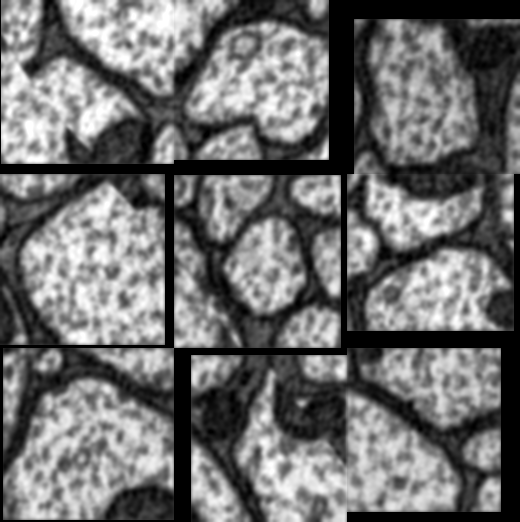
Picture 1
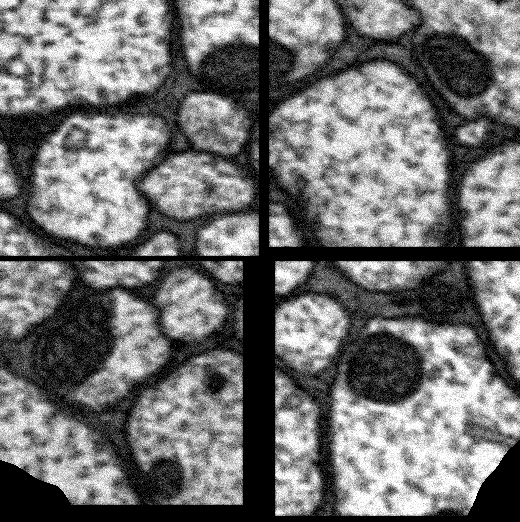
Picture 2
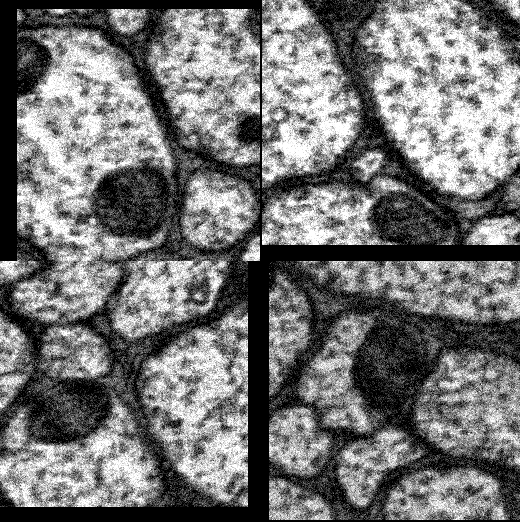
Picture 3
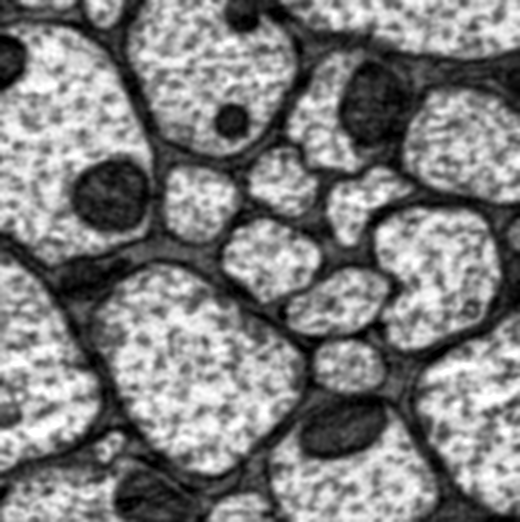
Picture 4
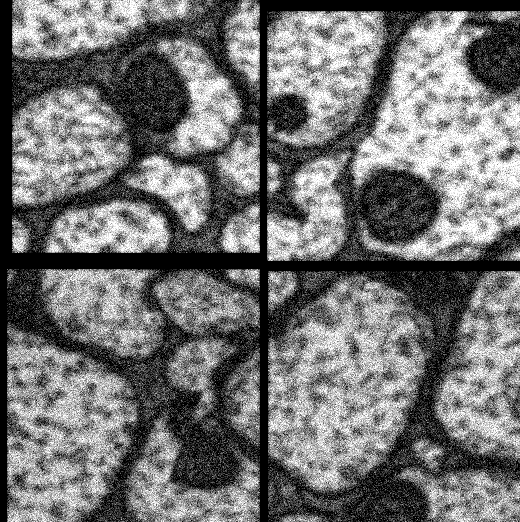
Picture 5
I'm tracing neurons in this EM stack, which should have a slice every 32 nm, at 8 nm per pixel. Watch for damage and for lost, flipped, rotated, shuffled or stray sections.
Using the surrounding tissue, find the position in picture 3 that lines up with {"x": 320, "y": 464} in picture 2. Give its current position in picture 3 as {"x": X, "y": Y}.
{"x": 159, "y": 91}

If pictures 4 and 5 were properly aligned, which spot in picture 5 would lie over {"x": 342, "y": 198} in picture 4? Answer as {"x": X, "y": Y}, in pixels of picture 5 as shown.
{"x": 192, "y": 183}

